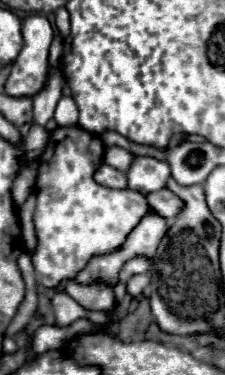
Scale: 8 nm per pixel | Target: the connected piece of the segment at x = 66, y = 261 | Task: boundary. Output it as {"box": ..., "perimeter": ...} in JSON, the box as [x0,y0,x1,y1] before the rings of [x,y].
{"box":[30,126,150,288],"perimeter":[[[58,126],[40,156],[36,176],[36,212],[34,226],[38,244],[30,252],[44,288],[58,288],[60,282],[72,280],[92,256],[116,252],[128,238],[128,232],[140,224],[150,206],[144,194],[136,190],[112,190],[96,184],[94,172],[102,164],[104,142],[100,136],[80,126]]]}

